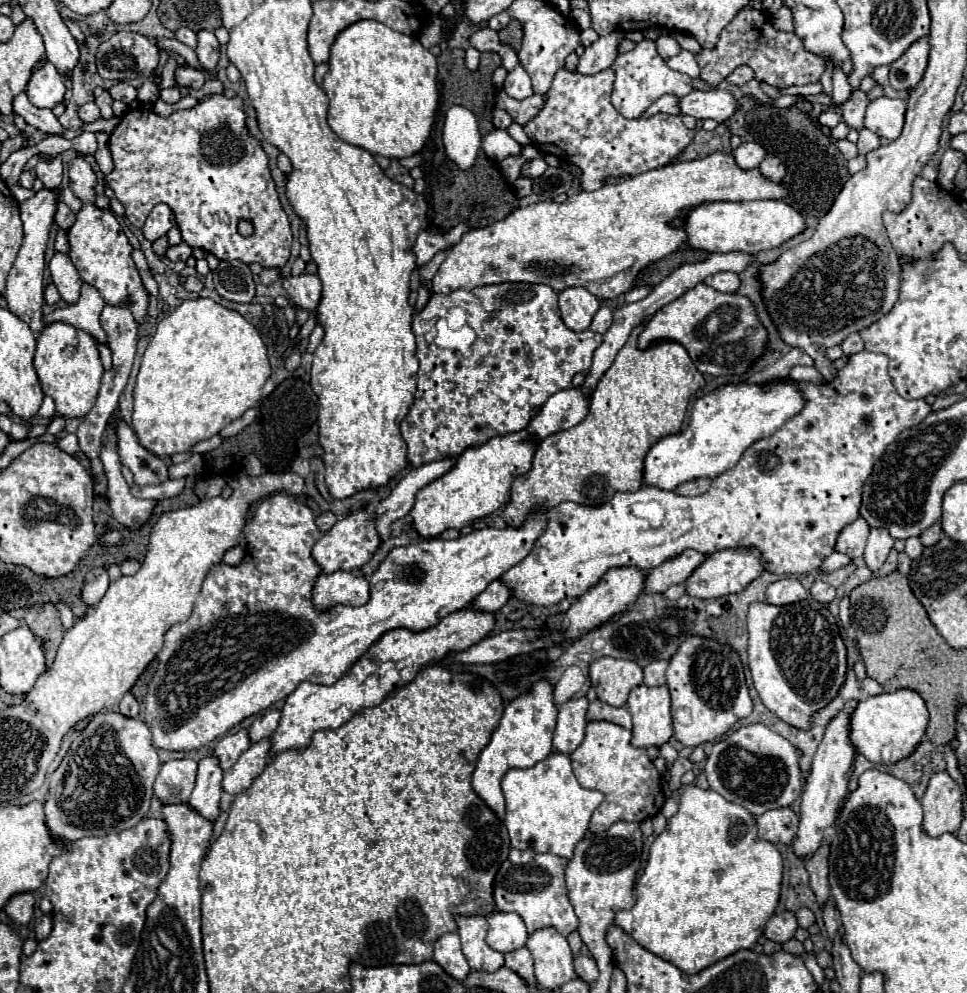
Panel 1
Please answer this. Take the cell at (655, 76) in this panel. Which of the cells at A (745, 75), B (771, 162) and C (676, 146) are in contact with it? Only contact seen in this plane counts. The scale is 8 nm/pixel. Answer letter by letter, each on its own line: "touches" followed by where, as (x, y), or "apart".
A: apart
B: apart
C: touches (611, 99)

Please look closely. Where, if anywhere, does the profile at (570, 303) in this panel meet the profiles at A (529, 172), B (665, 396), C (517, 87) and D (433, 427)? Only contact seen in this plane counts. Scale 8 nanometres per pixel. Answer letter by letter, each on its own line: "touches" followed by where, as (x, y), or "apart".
A: apart
B: apart
C: apart
D: touches (563, 319)

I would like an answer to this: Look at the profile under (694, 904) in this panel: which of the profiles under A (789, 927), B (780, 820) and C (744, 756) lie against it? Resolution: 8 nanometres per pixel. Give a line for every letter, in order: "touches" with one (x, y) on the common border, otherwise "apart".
A: touches (766, 922)
B: touches (761, 837)
C: touches (732, 801)

